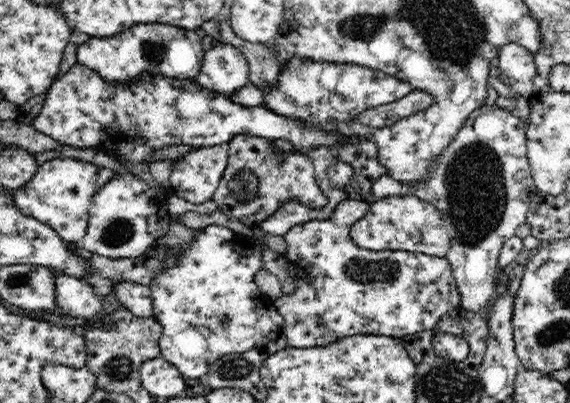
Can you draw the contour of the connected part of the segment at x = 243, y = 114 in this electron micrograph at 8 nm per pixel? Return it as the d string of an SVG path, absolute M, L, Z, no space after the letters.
M79 63L73 65L63 76L56 78L46 90L45 101L35 124L40 133L55 139L63 146L77 149L93 148L108 156L122 157L133 163L149 162L151 153L163 147L188 145L195 148L211 148L227 145L237 135L253 135L273 141L283 139L291 143L295 150L301 150L303 153L318 150L319 147L354 146L359 141L372 139L325 132L321 127L302 123L301 119L294 119L294 116L279 115L278 112L262 105L245 107L233 103L223 94L213 93L205 86L197 84L196 79L143 79L143 83L135 83L135 87L111 87L111 82L106 82L95 71Z

